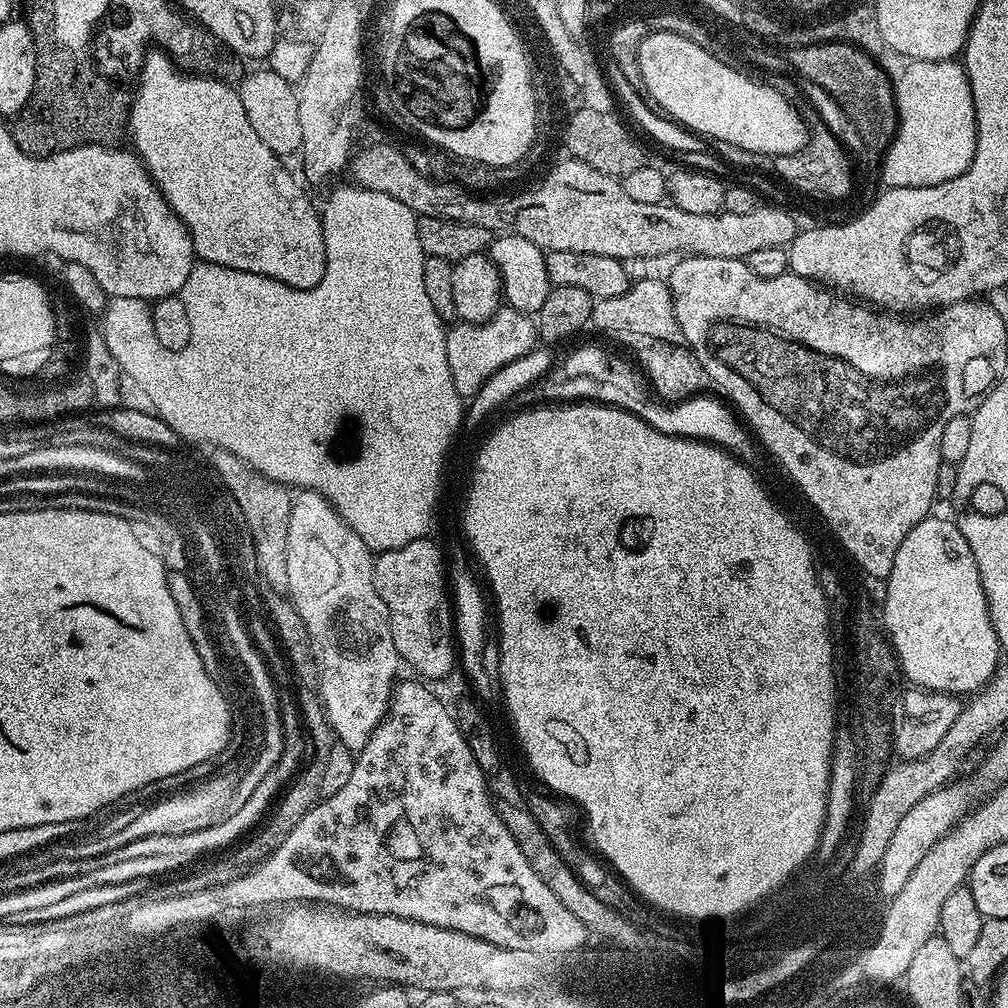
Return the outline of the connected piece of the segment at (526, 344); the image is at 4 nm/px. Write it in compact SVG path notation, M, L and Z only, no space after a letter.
M502 306L486 323L458 322L452 327L447 331L446 356L455 392L464 400L476 396L481 386L502 366L524 357L538 342L535 319L507 306Z

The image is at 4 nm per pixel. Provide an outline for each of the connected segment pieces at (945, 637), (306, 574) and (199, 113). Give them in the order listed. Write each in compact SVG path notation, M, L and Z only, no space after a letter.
M935 518L918 522L918 526L906 534L902 546L898 546L890 575L892 592L888 592L888 625L890 640L902 658L899 671L905 677L908 675L915 687L929 692L946 692L961 698L979 692L996 675L1002 649L998 634L994 632L994 622L990 620L978 562L974 554L970 554L970 546L966 546L966 538L962 538L955 522Z
M300 490L295 493L292 501L292 509L288 515L288 533L286 534L286 595L291 600L292 605L302 614L306 622L306 630L310 634L312 651L316 654L316 665L318 675L318 685L320 684L320 704L324 707L324 716L328 719L328 724L332 727L335 739L342 746L353 750L359 750L370 742L374 730L384 721L384 716L388 712L388 704L392 701L392 690L397 683L398 675L396 671L402 668L402 661L398 650L394 646L394 638L390 634L390 622L388 621L388 611L386 602L378 598L378 590L374 590L374 574L372 573L372 561L374 553L368 548L362 538L352 529L346 521L337 514L336 509L321 492L310 492Z
M152 50L145 55L142 67L138 73L138 87L132 98L132 107L128 113L127 131L132 132L132 144L144 168L152 175L152 180L158 186L160 193L166 198L166 202L174 210L174 214L188 228L192 239L192 248L197 257L205 264L217 264L234 270L242 270L250 274L262 274L274 278L291 288L313 288L322 282L326 274L326 246L324 245L324 226L321 213L312 205L310 197L304 193L305 185L292 177L292 172L287 168L285 161L258 138L254 126L250 126L250 118L246 118L246 110L242 106L242 98L235 87L232 88L220 78L213 78L208 74L185 74L178 67L177 61L163 50Z

